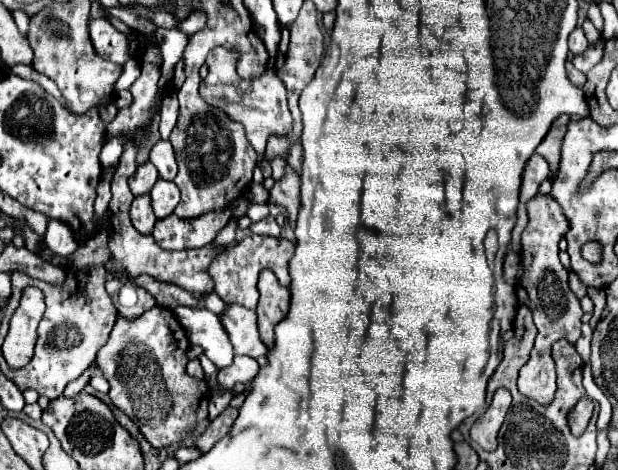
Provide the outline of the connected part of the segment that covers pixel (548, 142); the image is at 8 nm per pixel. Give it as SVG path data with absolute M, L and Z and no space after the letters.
M560 115L552 123L552 129L548 131L548 137L544 137L544 141L536 149L536 153L542 155L550 163L550 169L552 171L560 163L560 149L562 149L562 139L564 139L566 129L568 129L568 121L570 121L570 115Z

